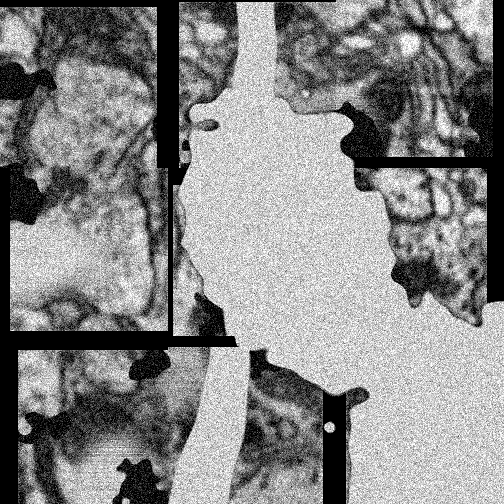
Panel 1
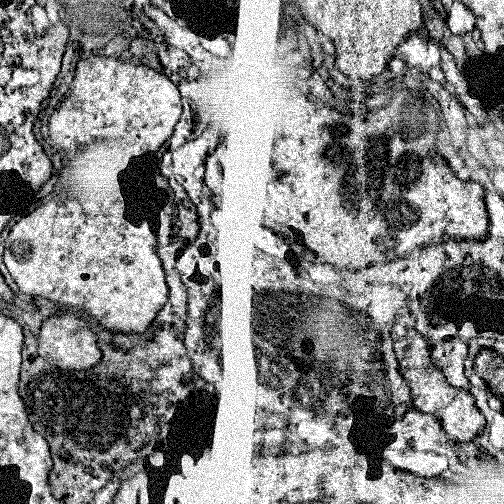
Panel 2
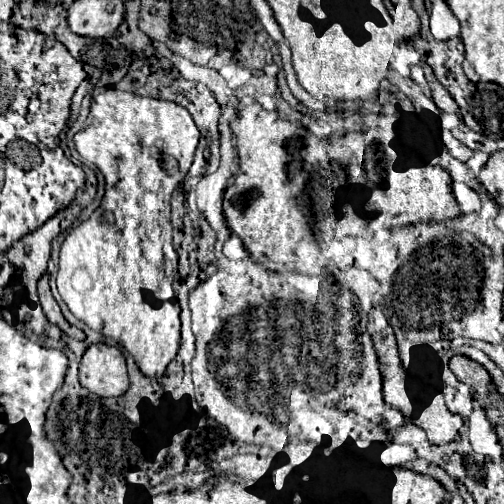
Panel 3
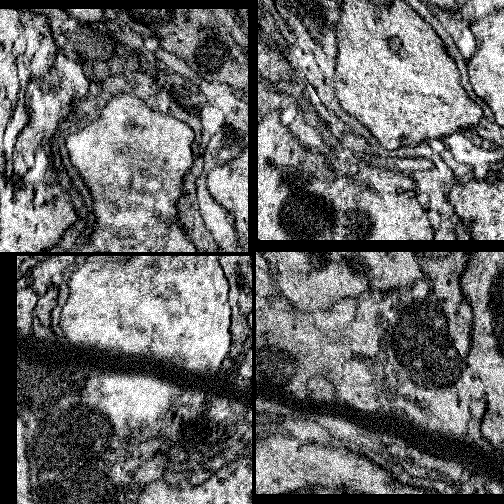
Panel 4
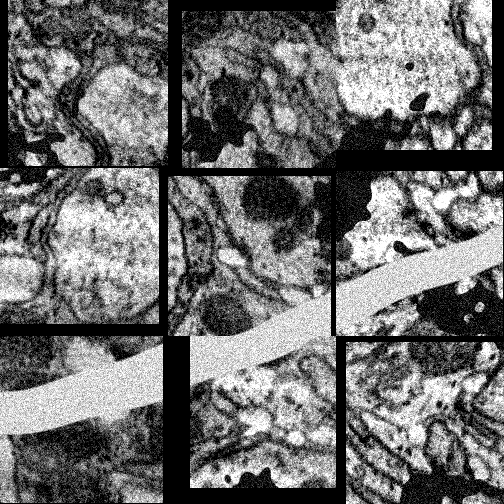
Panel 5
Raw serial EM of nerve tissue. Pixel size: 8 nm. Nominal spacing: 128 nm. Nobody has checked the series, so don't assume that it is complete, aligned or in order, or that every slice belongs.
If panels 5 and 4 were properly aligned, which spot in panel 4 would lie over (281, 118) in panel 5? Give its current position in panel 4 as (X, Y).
(292, 140)

